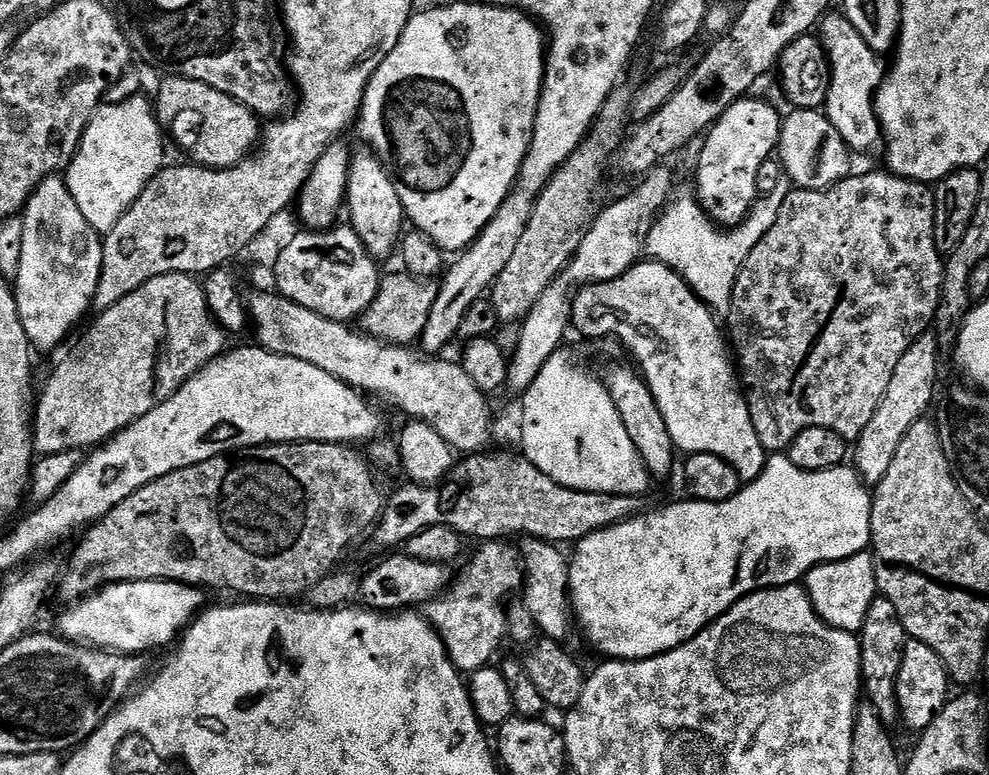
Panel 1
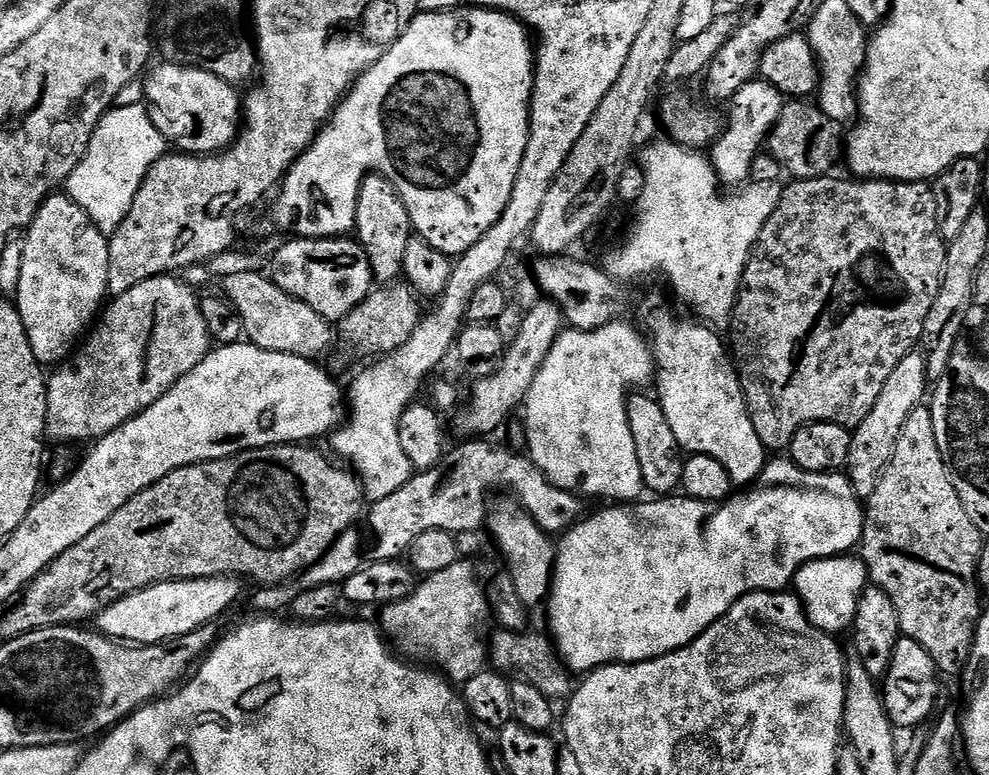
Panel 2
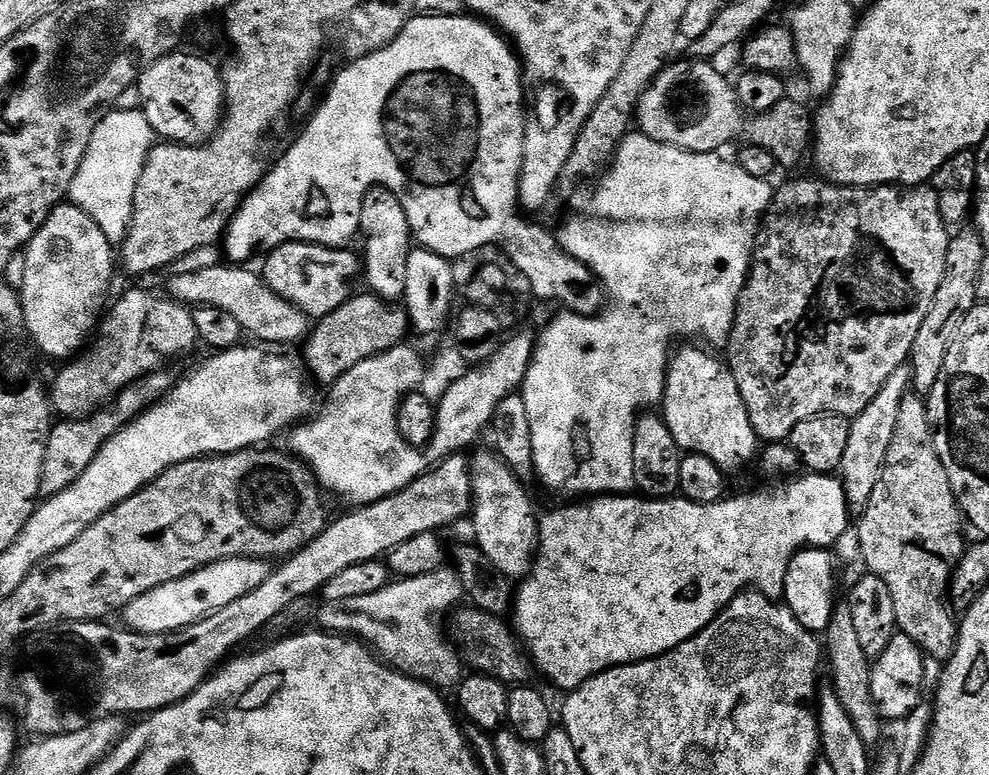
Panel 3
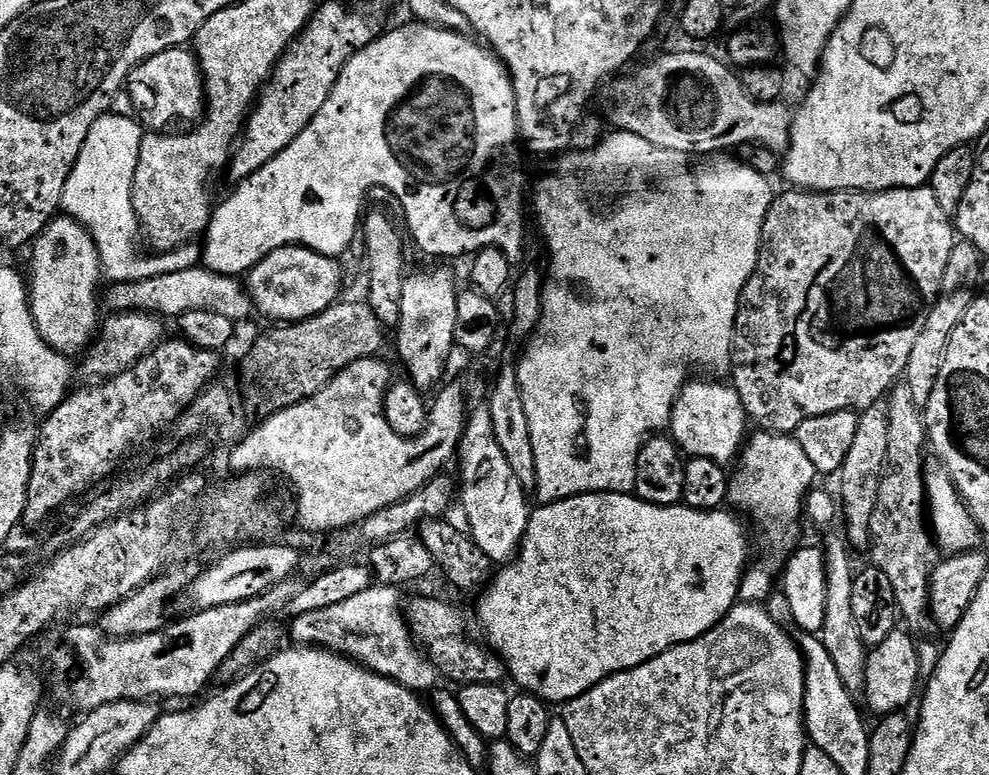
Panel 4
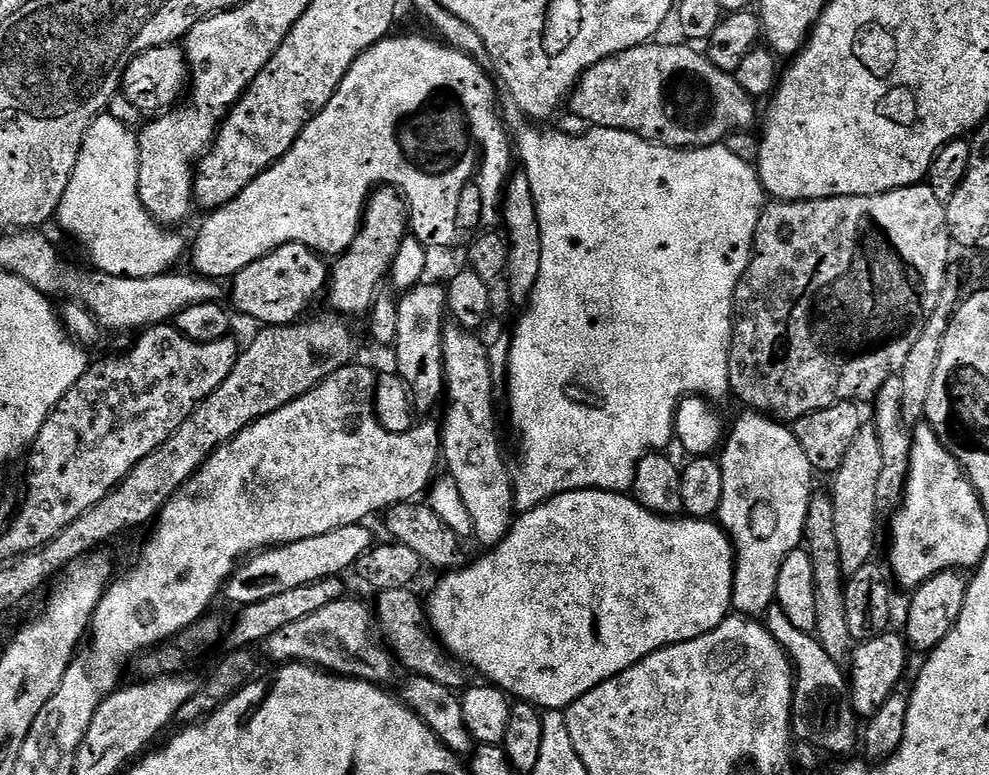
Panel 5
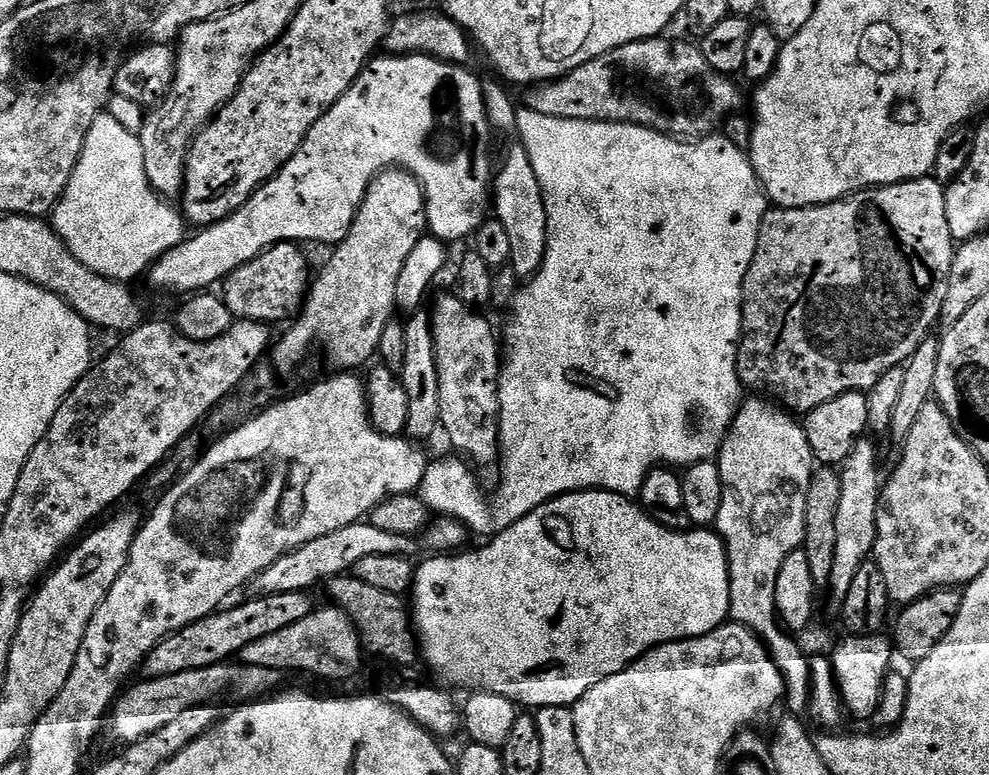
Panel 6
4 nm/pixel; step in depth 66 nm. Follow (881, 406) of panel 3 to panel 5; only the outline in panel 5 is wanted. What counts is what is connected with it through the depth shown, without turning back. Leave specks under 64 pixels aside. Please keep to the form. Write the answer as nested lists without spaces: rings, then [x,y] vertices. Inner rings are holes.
[[[866,422],[850,445],[842,466],[831,477],[830,495],[834,502],[834,531],[838,537],[838,551],[842,557],[842,574],[853,576],[862,566],[873,563],[876,552],[876,512],[881,511],[878,502],[878,478],[882,475],[882,445],[878,443],[875,423]]]

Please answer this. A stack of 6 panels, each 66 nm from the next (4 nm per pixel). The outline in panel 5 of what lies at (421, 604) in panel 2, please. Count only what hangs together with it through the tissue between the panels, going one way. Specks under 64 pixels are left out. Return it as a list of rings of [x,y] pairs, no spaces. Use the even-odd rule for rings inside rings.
[[[335,600],[322,610],[317,610],[314,614],[309,614],[307,618],[302,618],[290,626],[282,626],[275,634],[270,634],[270,638],[265,640],[262,651],[272,660],[277,660],[277,665],[286,664],[307,664],[317,670],[323,670],[333,676],[343,676],[354,680],[365,680],[367,684],[387,685],[387,680],[392,680],[396,676],[397,661],[391,651],[382,643],[378,635],[377,625],[374,623],[374,612],[360,600]]]

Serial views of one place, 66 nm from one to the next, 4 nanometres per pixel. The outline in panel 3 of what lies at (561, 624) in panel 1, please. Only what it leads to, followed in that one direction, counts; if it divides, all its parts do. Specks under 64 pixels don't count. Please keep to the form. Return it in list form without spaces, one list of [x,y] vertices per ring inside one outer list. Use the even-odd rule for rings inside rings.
[[[488,450],[488,452],[476,452],[473,451],[470,456],[470,467],[472,469],[472,510],[470,513],[470,519],[474,526],[474,534],[476,539],[474,541],[475,547],[482,550],[482,554],[486,554],[486,558],[490,558],[490,562],[494,562],[494,566],[502,573],[507,576],[509,581],[519,582],[532,571],[532,566],[536,558],[538,551],[538,545],[540,542],[540,525],[538,523],[538,511],[532,505],[532,500],[528,497],[529,489],[525,485],[521,484],[520,480],[515,476],[514,473],[507,467],[507,465],[497,456],[495,451]]]

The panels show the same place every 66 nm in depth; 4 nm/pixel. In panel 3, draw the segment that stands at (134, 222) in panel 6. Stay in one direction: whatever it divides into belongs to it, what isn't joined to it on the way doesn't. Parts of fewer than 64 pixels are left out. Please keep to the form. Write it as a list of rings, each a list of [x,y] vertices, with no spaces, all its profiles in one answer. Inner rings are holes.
[[[113,110],[104,117],[104,121],[94,130],[94,138],[90,138],[90,146],[82,158],[82,166],[78,166],[78,174],[68,187],[71,203],[79,206],[113,242],[123,241],[132,221],[132,199],[138,186],[138,178],[142,178],[144,163],[148,151],[154,143],[154,133],[150,122],[143,111],[120,112]]]

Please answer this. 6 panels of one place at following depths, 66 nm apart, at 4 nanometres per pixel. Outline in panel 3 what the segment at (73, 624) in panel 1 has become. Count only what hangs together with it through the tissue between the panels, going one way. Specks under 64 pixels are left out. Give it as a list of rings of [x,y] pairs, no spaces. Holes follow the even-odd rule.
[[[254,558],[219,560],[210,566],[199,568],[197,572],[186,574],[174,582],[166,582],[142,594],[142,598],[134,598],[134,602],[130,602],[122,610],[123,627],[127,631],[142,634],[166,634],[174,630],[182,630],[222,610],[222,606],[230,606],[230,602],[250,594],[250,590],[262,586],[262,582],[270,578],[272,569],[273,565],[267,560]]]

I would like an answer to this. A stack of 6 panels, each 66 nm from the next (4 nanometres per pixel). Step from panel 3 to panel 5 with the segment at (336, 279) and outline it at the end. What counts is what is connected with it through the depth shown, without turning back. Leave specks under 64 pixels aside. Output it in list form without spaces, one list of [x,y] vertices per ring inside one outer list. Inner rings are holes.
[[[283,244],[270,254],[250,262],[238,275],[231,277],[231,307],[257,320],[257,325],[295,324],[316,299],[321,299],[330,279],[330,268],[323,255],[317,254],[307,244]]]

